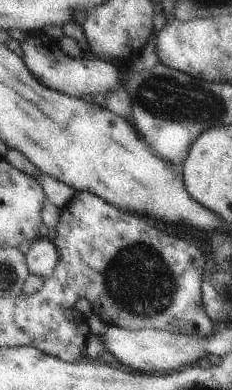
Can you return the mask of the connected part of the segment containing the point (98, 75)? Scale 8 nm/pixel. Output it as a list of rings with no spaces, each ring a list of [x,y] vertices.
[[[44,31],[39,33],[28,34],[26,39],[21,43],[24,51],[23,60],[25,61],[28,71],[34,79],[37,79],[44,87],[60,91],[64,95],[77,97],[100,95],[109,91],[121,89],[121,77],[118,76],[119,69],[111,62],[96,59],[90,60],[85,58],[72,58],[64,54],[59,46],[59,42],[48,36]]]

